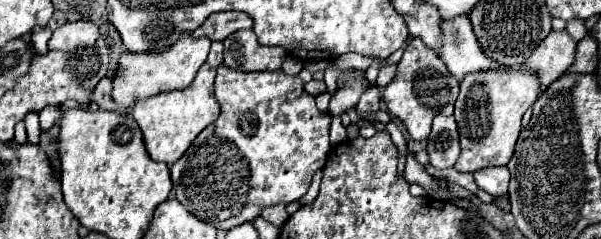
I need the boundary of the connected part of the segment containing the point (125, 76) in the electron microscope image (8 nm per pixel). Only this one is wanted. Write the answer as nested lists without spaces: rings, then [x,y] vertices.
[[[183,32],[173,48],[165,48],[159,52],[121,52],[117,60],[117,70],[111,78],[113,92],[111,98],[121,108],[133,108],[139,100],[147,100],[161,92],[177,92],[191,86],[199,68],[207,60],[211,42],[207,38],[193,38],[189,32]]]

